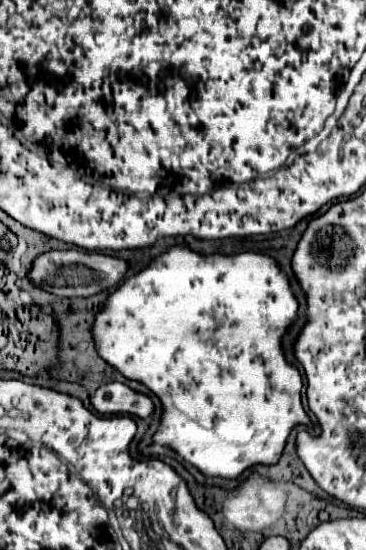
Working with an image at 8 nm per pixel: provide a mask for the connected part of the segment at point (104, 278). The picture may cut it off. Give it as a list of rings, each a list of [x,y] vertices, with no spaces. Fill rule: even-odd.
[[[78,249],[70,251],[46,251],[38,255],[28,271],[28,279],[34,287],[48,291],[56,297],[90,297],[104,289],[114,289],[126,275],[128,265],[122,259],[102,255],[102,253],[86,253]]]

